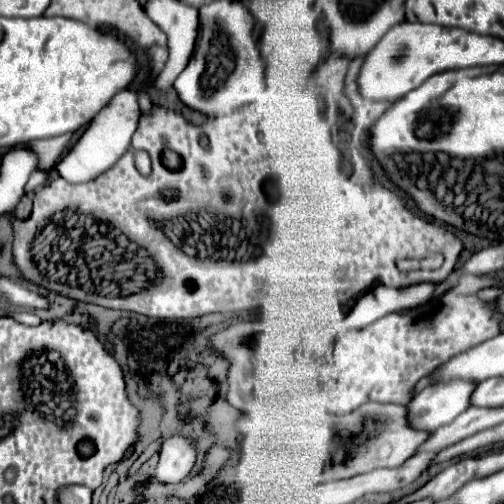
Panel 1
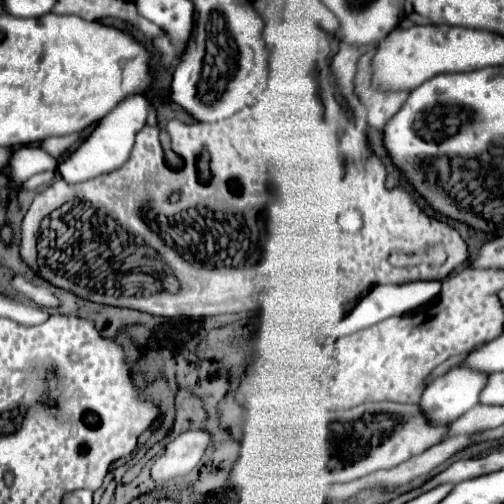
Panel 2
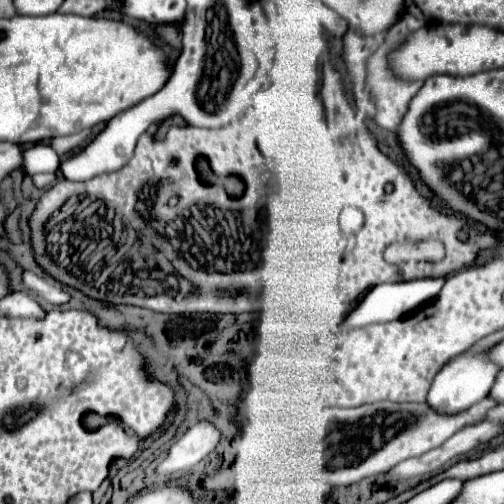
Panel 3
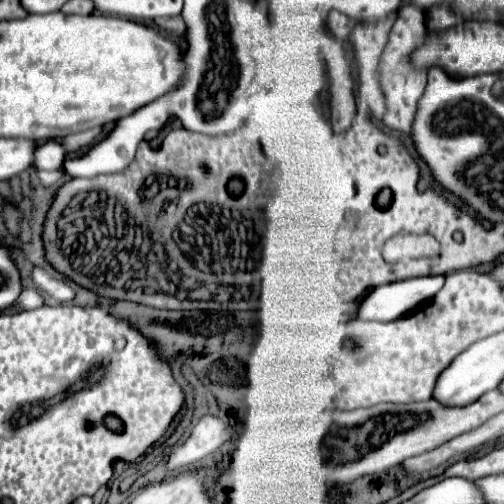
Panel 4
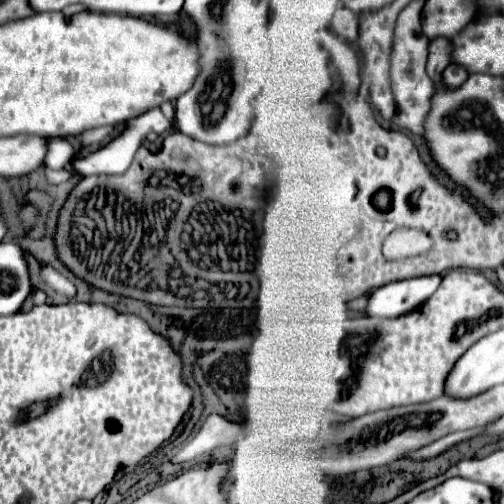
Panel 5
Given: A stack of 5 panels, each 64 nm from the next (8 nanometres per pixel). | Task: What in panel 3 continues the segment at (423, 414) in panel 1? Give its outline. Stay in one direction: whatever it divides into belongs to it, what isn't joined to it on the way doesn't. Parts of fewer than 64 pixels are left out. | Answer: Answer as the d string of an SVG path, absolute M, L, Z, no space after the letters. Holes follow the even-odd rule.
M488 342L486 346L472 348L464 354L460 354L460 356L456 356L452 362L448 362L436 374L426 402L432 404L438 412L460 412L460 410L470 408L472 404L480 402L484 396L488 396L488 392L494 386L494 380L496 380L498 372L502 370L496 362L490 360L490 350L494 348L494 344L496 342Z

